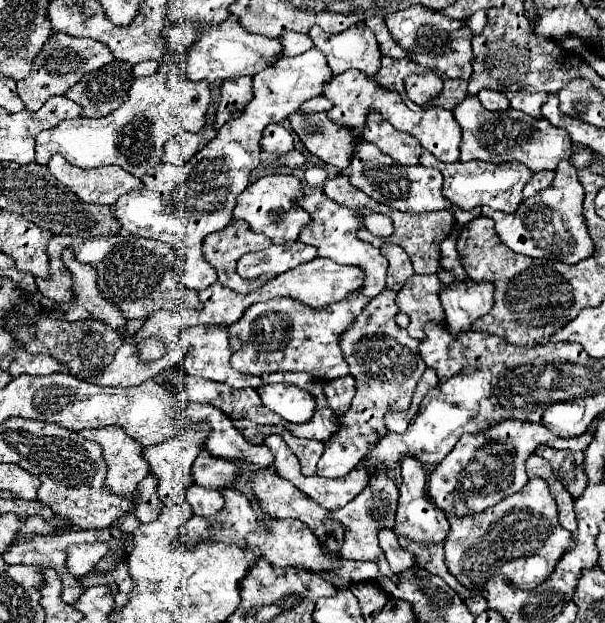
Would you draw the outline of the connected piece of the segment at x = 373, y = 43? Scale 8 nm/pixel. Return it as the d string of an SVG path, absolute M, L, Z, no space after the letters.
M355 24L339 34L327 34L319 26L313 26L309 36L315 48L327 58L327 66L333 74L343 74L349 68L361 70L373 76L379 70L379 44L371 30L363 24Z

